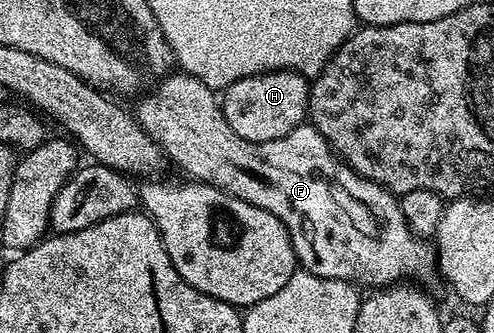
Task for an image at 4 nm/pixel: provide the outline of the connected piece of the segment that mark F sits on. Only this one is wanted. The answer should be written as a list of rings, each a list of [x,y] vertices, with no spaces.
[[[182,70],[176,71],[174,74],[164,76],[148,92],[151,93],[136,108],[133,108],[133,115],[138,120],[140,127],[145,130],[145,134],[149,134],[149,138],[153,138],[153,142],[163,149],[164,157],[170,163],[172,160],[181,171],[189,172],[192,181],[201,184],[212,184],[214,188],[220,188],[222,192],[228,192],[230,196],[241,198],[253,206],[261,206],[261,210],[269,210],[269,214],[273,214],[273,218],[280,220],[285,226],[285,230],[289,230],[289,238],[293,242],[295,258],[298,267],[302,271],[312,272],[321,278],[348,280],[353,285],[362,286],[364,289],[367,287],[367,290],[378,290],[394,286],[400,282],[427,280],[431,275],[436,275],[436,249],[424,237],[411,231],[407,216],[399,206],[399,196],[394,192],[390,192],[388,188],[384,188],[382,184],[377,183],[375,180],[366,180],[363,176],[358,176],[345,161],[340,160],[335,155],[330,142],[310,122],[299,124],[292,132],[285,134],[285,138],[273,138],[273,142],[249,142],[245,138],[241,138],[241,134],[234,132],[229,126],[229,122],[225,122],[225,114],[216,93],[209,86],[205,86],[205,82],[201,82],[195,76],[189,76]]]

